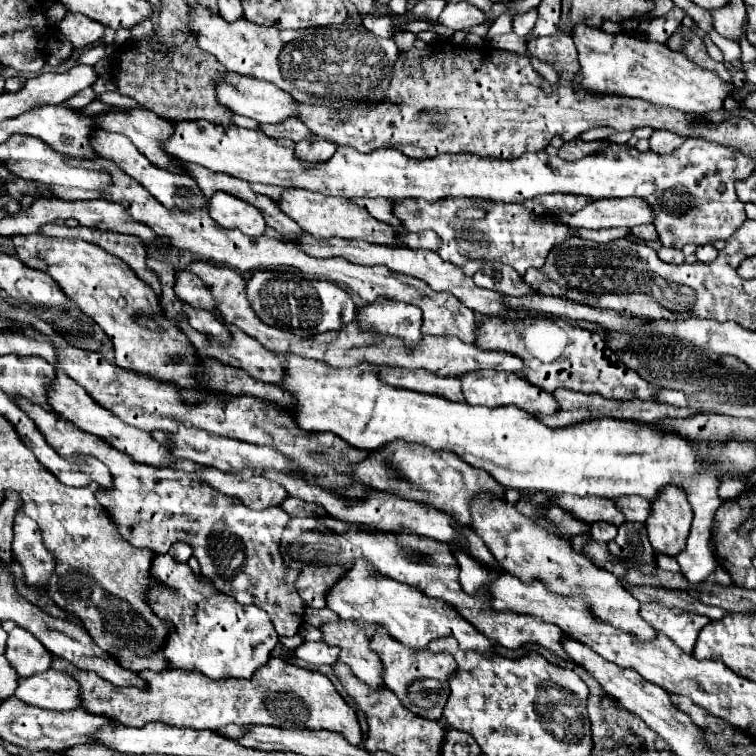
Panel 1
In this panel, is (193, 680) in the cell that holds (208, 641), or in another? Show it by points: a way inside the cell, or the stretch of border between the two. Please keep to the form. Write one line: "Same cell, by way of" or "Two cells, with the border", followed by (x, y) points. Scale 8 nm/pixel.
Two cells, with the border (140, 673), (144, 670), (162, 671), (163, 669), (179, 668), (189, 671), (199, 670), (204, 676), (219, 680), (227, 677), (250, 679), (256, 671)

